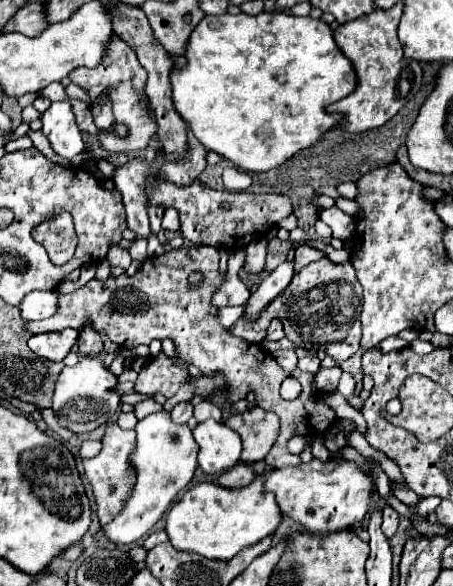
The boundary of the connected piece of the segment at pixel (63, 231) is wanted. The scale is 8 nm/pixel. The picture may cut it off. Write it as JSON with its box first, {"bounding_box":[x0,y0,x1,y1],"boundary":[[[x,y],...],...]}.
{"bounding_box":[33,211,75,265],"boundary":[[[67,211],[59,213],[57,217],[39,223],[33,229],[33,239],[45,247],[50,260],[61,265],[69,261],[75,252],[75,231],[73,221]]]}

